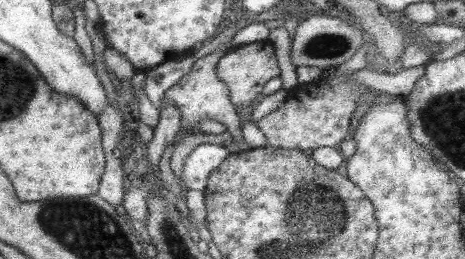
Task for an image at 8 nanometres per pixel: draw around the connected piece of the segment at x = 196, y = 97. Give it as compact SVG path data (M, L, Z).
M229 42L221 43L217 46L217 49L211 51L209 54L195 59L191 71L189 70L187 75L183 75L181 79L177 80L177 83L173 84L163 93L163 100L161 101L163 105L159 109L163 108L165 104L175 104L175 108L179 110L179 116L181 116L179 136L197 132L197 125L201 119L213 119L213 121L216 121L220 125L225 125L226 131L232 137L229 153L235 154L250 148L243 141L243 137L241 137L239 117L235 112L235 106L229 99L229 89L225 83L217 79L215 73L217 61L219 61L219 57L223 57L227 53L229 50L227 47L229 47Z

